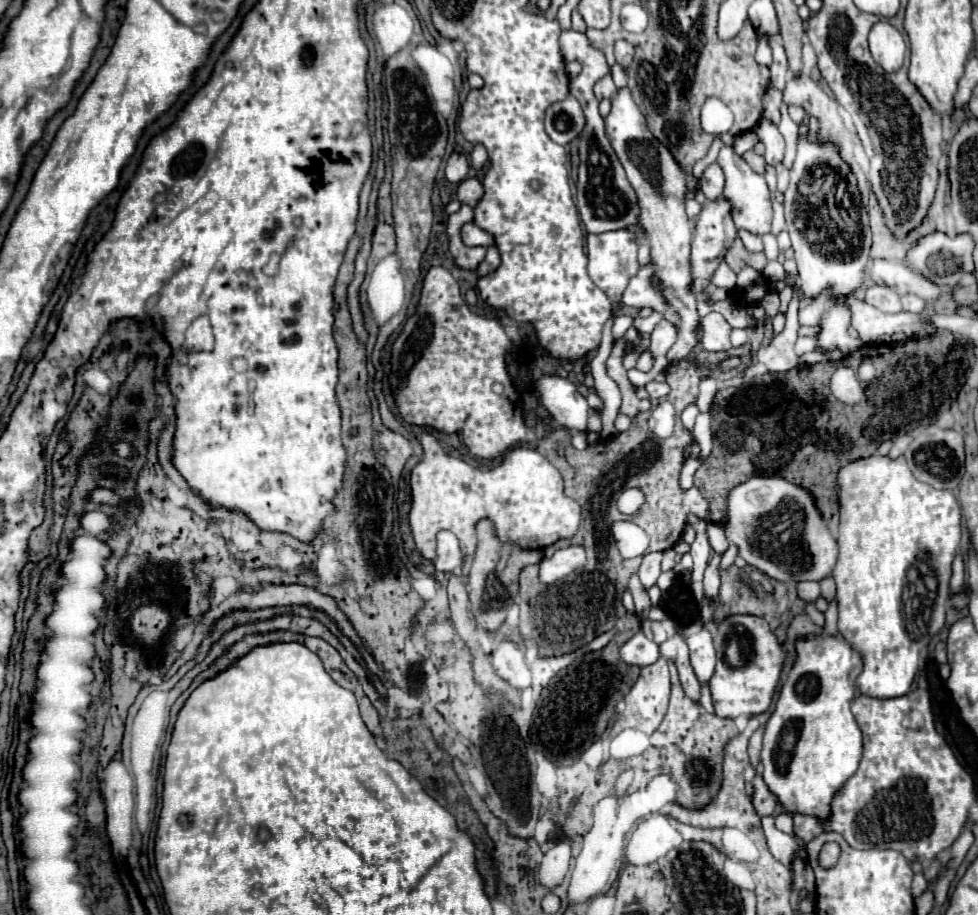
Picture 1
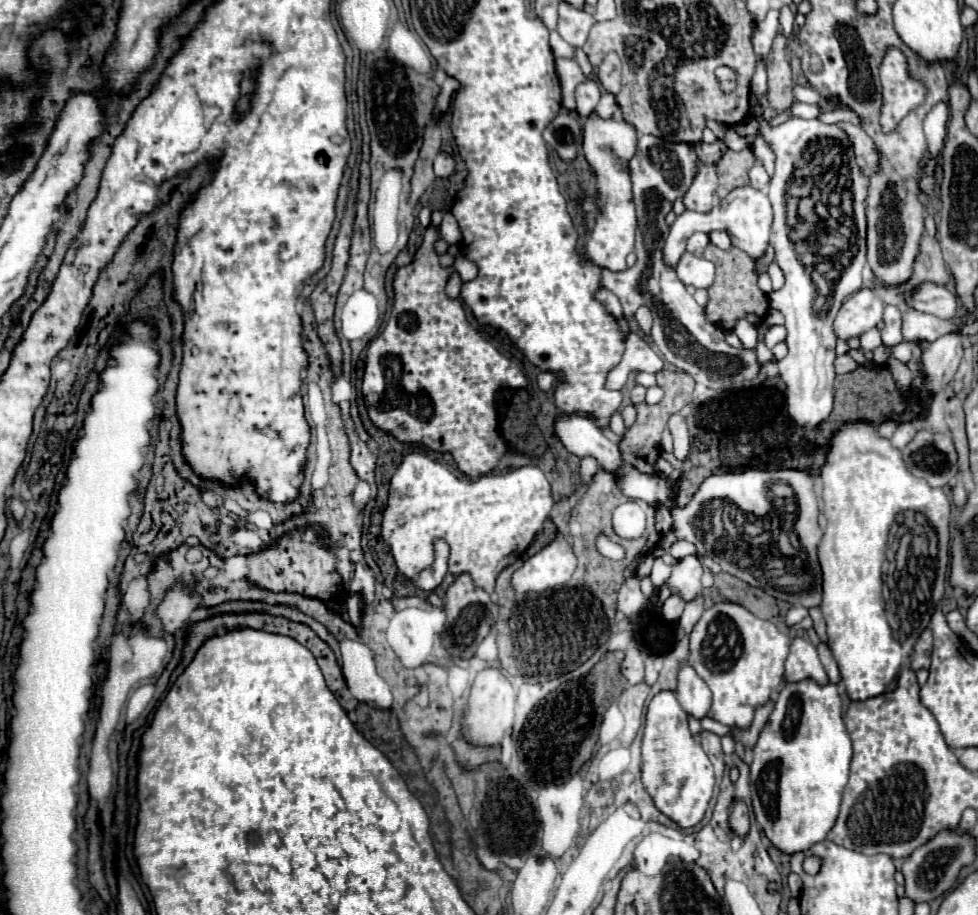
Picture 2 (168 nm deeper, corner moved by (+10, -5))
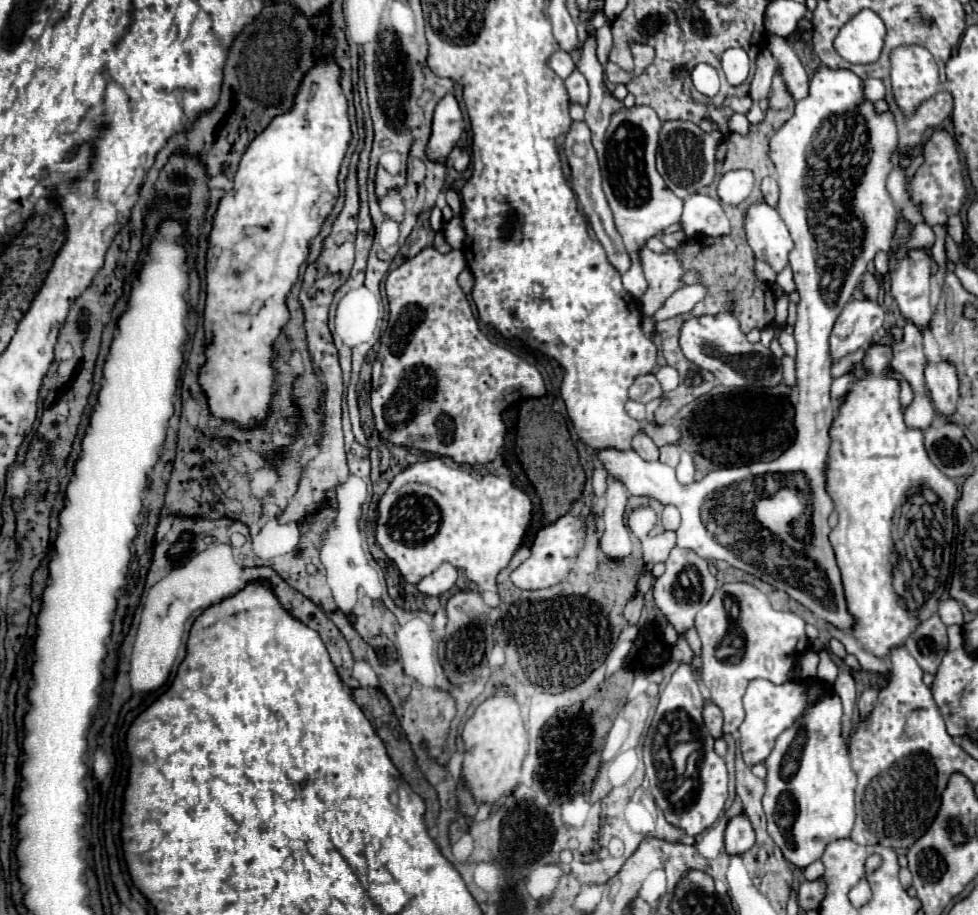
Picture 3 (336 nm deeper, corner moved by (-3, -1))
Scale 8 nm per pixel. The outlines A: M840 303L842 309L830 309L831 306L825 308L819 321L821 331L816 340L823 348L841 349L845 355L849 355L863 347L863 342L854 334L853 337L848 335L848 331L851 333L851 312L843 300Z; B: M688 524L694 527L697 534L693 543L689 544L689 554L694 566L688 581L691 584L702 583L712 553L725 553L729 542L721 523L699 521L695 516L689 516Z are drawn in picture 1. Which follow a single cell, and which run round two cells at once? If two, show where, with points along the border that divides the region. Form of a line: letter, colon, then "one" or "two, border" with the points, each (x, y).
A: one
B: two, border (707, 522), (708, 544), (713, 551)

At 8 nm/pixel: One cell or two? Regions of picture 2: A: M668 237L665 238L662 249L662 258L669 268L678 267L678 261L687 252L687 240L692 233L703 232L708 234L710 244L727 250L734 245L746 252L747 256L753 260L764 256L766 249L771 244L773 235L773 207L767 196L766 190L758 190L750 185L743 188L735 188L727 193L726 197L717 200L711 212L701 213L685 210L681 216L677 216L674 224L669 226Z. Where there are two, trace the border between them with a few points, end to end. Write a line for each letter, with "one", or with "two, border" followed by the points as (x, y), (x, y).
A: two, border (708, 234), (711, 230), (723, 230), (729, 237), (732, 245)

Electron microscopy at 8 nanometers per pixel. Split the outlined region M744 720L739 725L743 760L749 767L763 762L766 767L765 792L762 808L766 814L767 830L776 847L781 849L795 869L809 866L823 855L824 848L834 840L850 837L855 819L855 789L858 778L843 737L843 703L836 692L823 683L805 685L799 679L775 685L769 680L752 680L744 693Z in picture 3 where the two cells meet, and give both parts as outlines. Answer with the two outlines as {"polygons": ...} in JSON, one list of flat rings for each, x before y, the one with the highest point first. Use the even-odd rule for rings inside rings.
{"polygons":[[[799,679,787,681,785,684,775,685,769,680,752,680,744,693,744,720,739,725,737,737,740,737,743,760,749,767,759,762,765,762,774,747,778,736,799,718,800,713,807,709,810,702,817,700,826,693,828,688,823,683,805,685]],[[827,689,823,696,808,704,807,709,804,709,804,712,800,713,799,718,795,720,790,728,786,728,785,731,778,736,773,749,764,762,767,769,767,776,765,776,764,780,766,789,762,797,762,808,766,814,767,830,772,840,774,840,776,847,781,849,783,857,786,858,795,869,798,869,798,866,799,869,802,869,815,862,815,860,819,860,827,844,830,844,834,840,850,837,856,819,855,789,857,787,858,778,853,765,851,765,848,741,846,741,846,737,843,737,843,715,843,703,840,696,831,689]]]}

